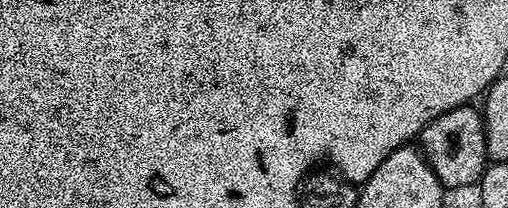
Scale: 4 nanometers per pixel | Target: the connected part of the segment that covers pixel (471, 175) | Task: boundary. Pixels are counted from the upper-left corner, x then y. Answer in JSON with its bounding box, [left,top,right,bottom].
[418,104,490,191]

